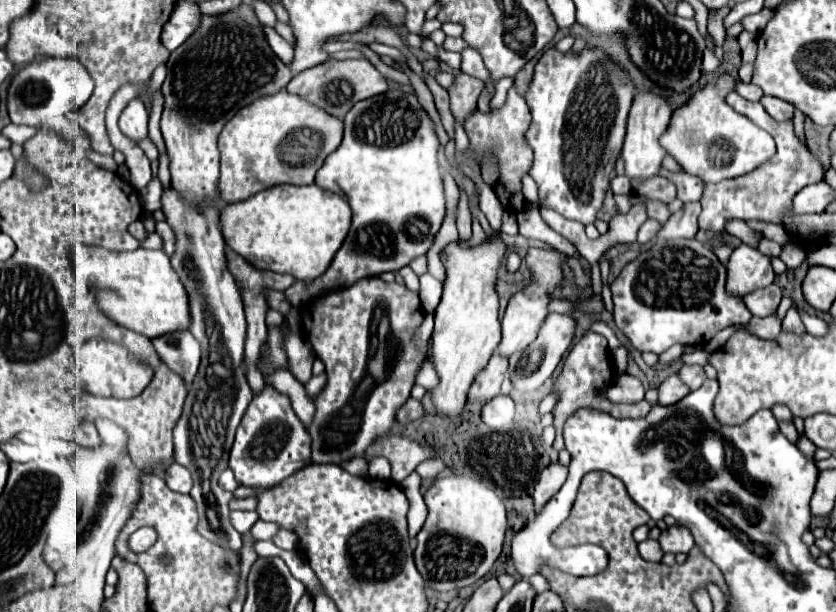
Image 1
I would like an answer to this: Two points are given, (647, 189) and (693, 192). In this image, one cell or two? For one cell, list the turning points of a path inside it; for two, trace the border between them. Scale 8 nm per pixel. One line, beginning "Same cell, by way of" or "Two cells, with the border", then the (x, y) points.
Two cells, with the border (659, 175), (666, 176), (668, 179), (671, 179), (676, 184), (677, 199)

